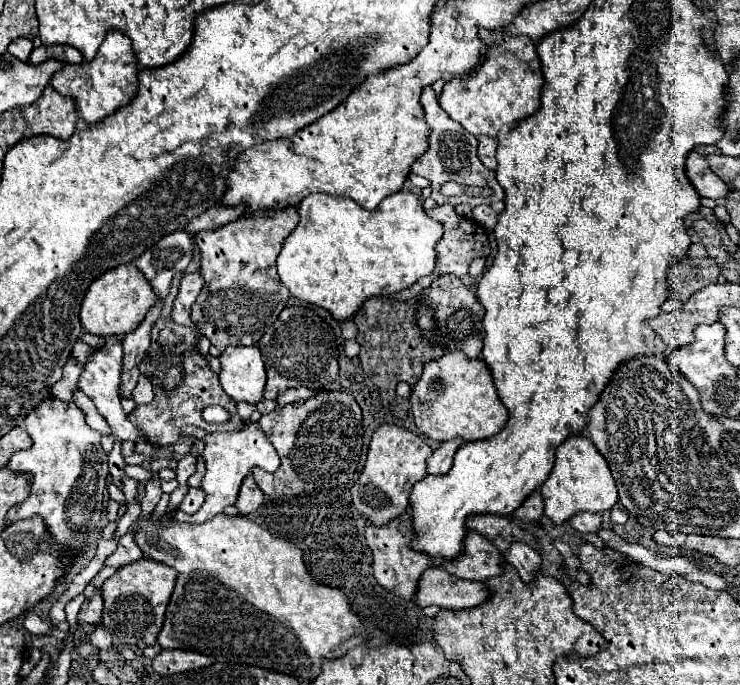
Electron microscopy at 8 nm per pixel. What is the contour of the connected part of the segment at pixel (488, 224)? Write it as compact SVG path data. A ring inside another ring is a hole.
M476 206L472 210L472 220L482 224L486 230L494 230L494 226L498 222L498 214L494 212L492 206Z

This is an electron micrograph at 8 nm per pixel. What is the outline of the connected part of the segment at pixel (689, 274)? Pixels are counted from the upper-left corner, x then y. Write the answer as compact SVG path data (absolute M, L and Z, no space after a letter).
M694 212L684 218L687 231L694 241L688 258L680 260L670 268L670 296L678 298L680 302L686 302L700 288L714 284L720 274L718 264L708 256L702 242L695 242L698 236L693 230L693 222L699 219L699 215L698 212Z

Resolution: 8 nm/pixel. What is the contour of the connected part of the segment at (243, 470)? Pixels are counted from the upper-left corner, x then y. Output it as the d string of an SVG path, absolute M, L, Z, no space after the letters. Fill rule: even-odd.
M256 410L250 417L250 424L238 432L216 432L206 434L204 438L204 450L202 460L206 464L206 474L200 482L200 488L206 494L204 504L194 516L188 516L188 522L206 522L212 516L220 514L226 506L232 506L238 498L238 490L242 480L252 472L252 468L264 468L266 472L278 470L278 454L274 452L274 446L268 442L266 434L258 427L261 413Z

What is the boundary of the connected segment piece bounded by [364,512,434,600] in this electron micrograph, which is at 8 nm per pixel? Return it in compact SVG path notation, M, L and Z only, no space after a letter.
M406 512L402 516L398 516L398 520L392 520L390 524L382 526L382 528L376 528L376 526L368 526L366 528L366 544L370 546L372 554L374 554L374 578L376 582L394 592L396 596L402 596L404 600L414 600L414 594L416 594L416 588L418 588L418 580L422 576L422 572L432 564L432 560L426 556L426 554L420 554L416 550L410 548L410 540L414 538L412 534L412 518L410 514L406 516Z

